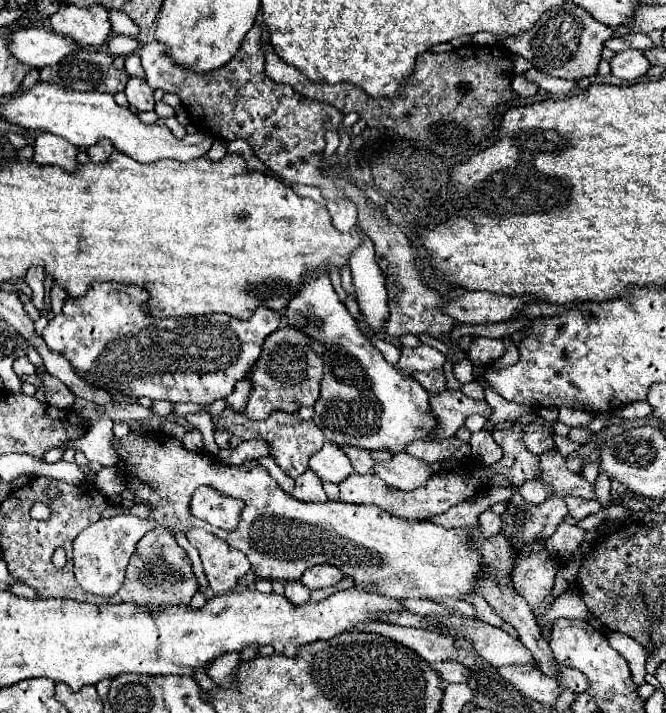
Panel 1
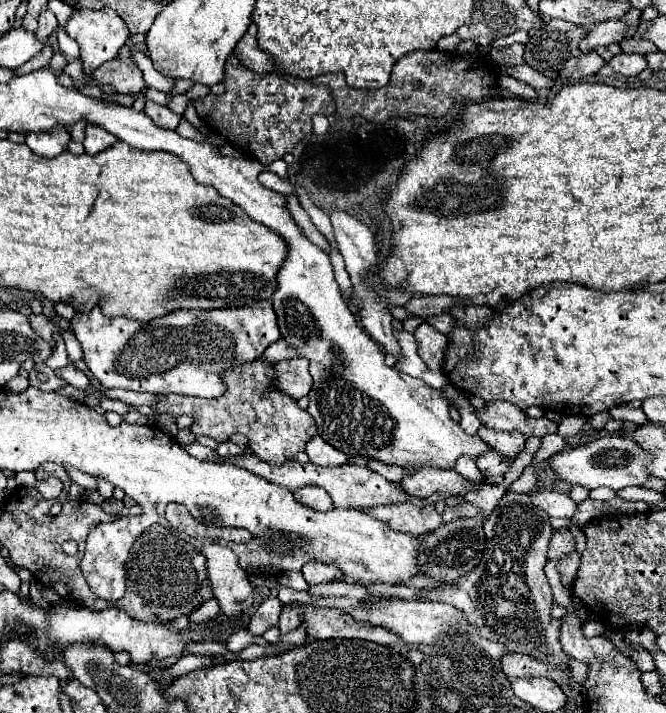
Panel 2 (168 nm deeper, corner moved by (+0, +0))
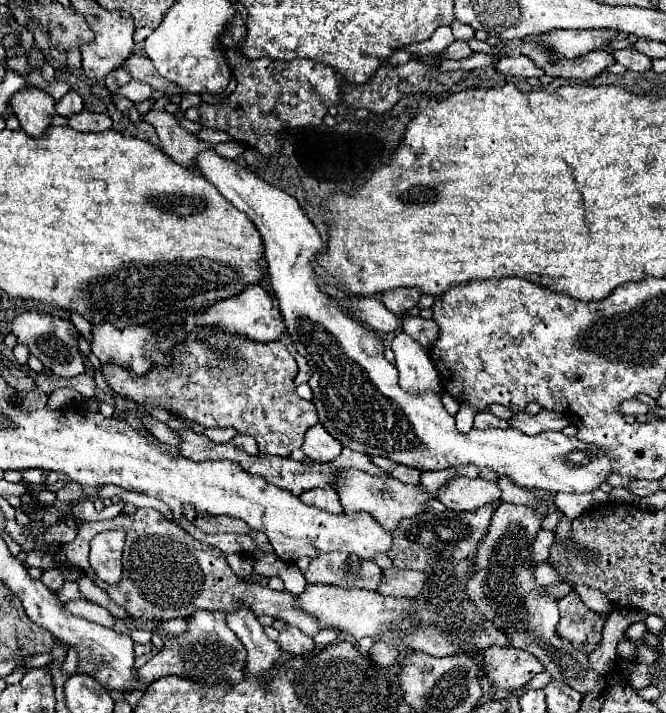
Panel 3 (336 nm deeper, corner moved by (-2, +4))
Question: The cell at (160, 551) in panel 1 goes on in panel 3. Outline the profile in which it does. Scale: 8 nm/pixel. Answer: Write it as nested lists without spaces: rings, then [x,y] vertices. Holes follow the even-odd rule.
[[[136,509],[132,515],[118,515],[108,521],[82,521],[78,527],[78,537],[72,543],[62,545],[62,553],[66,561],[74,567],[78,567],[86,577],[90,577],[98,587],[106,589],[110,599],[118,605],[122,605],[132,617],[140,619],[178,619],[178,617],[190,617],[198,609],[208,611],[232,611],[240,599],[252,607],[256,615],[270,615],[274,619],[282,619],[284,623],[296,625],[304,635],[314,637],[320,629],[336,629],[336,627],[320,627],[316,617],[298,609],[296,601],[298,595],[292,595],[288,591],[274,591],[270,587],[252,585],[242,581],[232,573],[232,569],[226,563],[226,555],[216,549],[202,545],[192,535],[176,527],[172,521],[168,521],[160,511],[156,509]],[[114,523],[126,523],[128,539],[124,547],[124,569],[120,585],[108,587],[102,585],[100,579],[90,569],[88,563],[88,543],[90,539],[106,529],[112,529]]]

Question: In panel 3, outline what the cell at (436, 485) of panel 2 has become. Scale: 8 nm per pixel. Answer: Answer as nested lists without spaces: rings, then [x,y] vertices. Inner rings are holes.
[[[454,475],[438,493],[440,501],[454,511],[472,511],[486,503],[500,501],[500,489],[496,481],[488,479],[468,479]]]

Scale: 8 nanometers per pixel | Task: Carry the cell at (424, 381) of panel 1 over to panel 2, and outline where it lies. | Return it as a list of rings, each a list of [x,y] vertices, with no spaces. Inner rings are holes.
[[[422,323],[414,331],[416,343],[418,343],[418,355],[422,361],[432,369],[432,371],[442,371],[442,361],[444,361],[444,349],[448,345],[448,339],[444,333],[436,331],[432,325]]]

